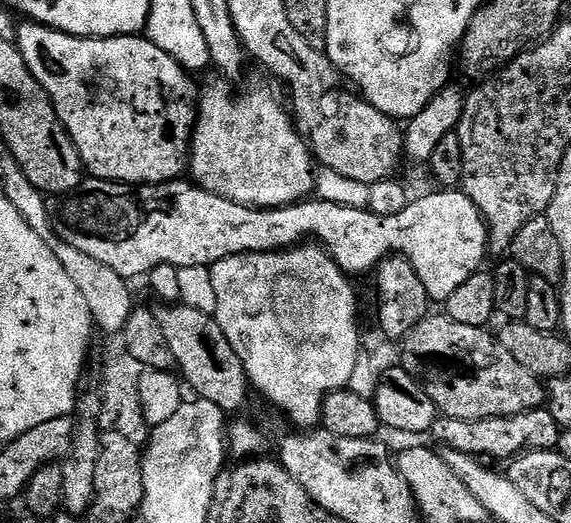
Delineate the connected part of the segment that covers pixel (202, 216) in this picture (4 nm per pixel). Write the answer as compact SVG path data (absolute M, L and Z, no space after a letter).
M85 178L73 192L52 197L47 207L49 224L60 240L103 262L103 266L111 266L115 274L126 278L145 278L162 266L173 270L184 270L187 266L209 268L228 256L241 256L245 252L280 252L312 238L346 274L372 273L381 261L390 256L404 256L407 262L411 262L415 274L419 274L419 282L423 282L430 301L444 302L459 290L459 286L463 286L463 282L467 282L467 278L471 278L471 274L482 271L484 264L481 263L489 256L489 227L464 190L436 191L418 200L417 197L410 199L403 214L383 218L364 208L335 206L335 202L316 198L306 198L288 208L248 208L219 194L211 194L185 178L166 184L119 184L115 180Z

